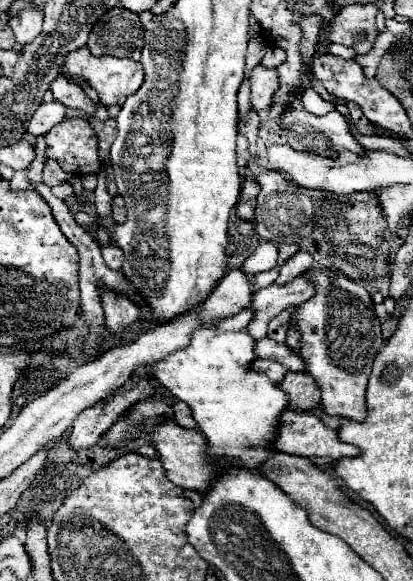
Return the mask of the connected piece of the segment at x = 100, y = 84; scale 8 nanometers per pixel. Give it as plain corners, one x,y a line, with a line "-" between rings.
80,48
70,52
70,56
66,56
64,62
64,74
66,76
82,76
84,80
88,80
88,84
98,92
100,102
104,106
112,106
112,104
124,104
128,96
132,96
140,84
144,82
144,68
140,68
140,62
134,62
132,58
112,58
112,56
92,56
88,48

